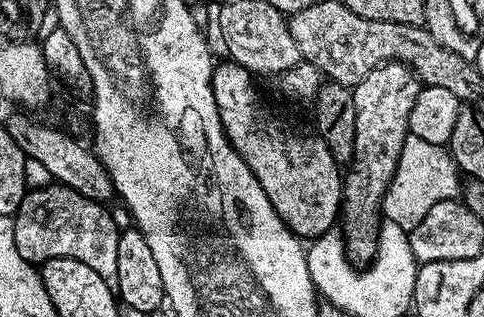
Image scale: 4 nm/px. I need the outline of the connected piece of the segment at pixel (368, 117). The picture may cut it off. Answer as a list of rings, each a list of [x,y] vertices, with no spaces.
[[[383,63],[351,88],[354,101],[353,157],[342,175],[344,193],[338,216],[339,222],[344,222],[344,254],[351,263],[368,265],[376,255],[382,200],[398,169],[402,145],[410,134],[410,109],[414,109],[421,86],[420,79],[405,63]]]

